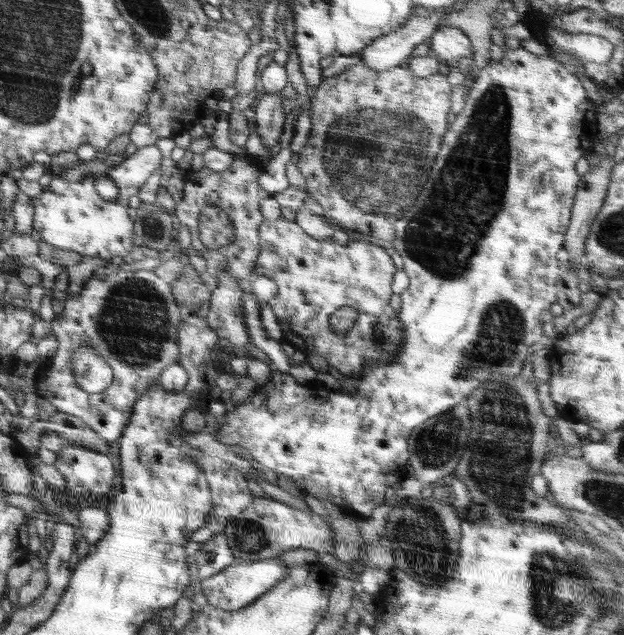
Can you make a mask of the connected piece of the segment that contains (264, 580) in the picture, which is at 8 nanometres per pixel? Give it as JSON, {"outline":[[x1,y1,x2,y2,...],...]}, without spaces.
{"outline":[[261,559,257,562,235,563,228,569,201,581,201,591,207,598,208,605,213,605,227,612,243,609,252,604,257,598,279,584,289,569,280,559]]}

